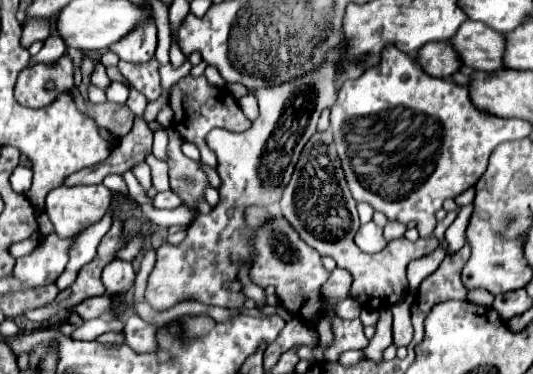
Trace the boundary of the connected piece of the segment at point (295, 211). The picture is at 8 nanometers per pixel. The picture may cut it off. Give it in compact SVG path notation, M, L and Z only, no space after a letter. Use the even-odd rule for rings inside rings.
M330 130L316 132L304 146L300 160L294 168L292 180L280 200L280 212L310 248L314 248L322 256L334 258L338 268L344 268L352 274L354 282L348 292L348 298L360 302L362 308L392 308L408 292L408 262L430 254L438 246L436 236L418 238L416 242L408 242L402 236L388 242L388 246L376 254L360 252L360 248L354 244L354 234L360 226L356 200L350 194L342 162L336 154L336 142Z

